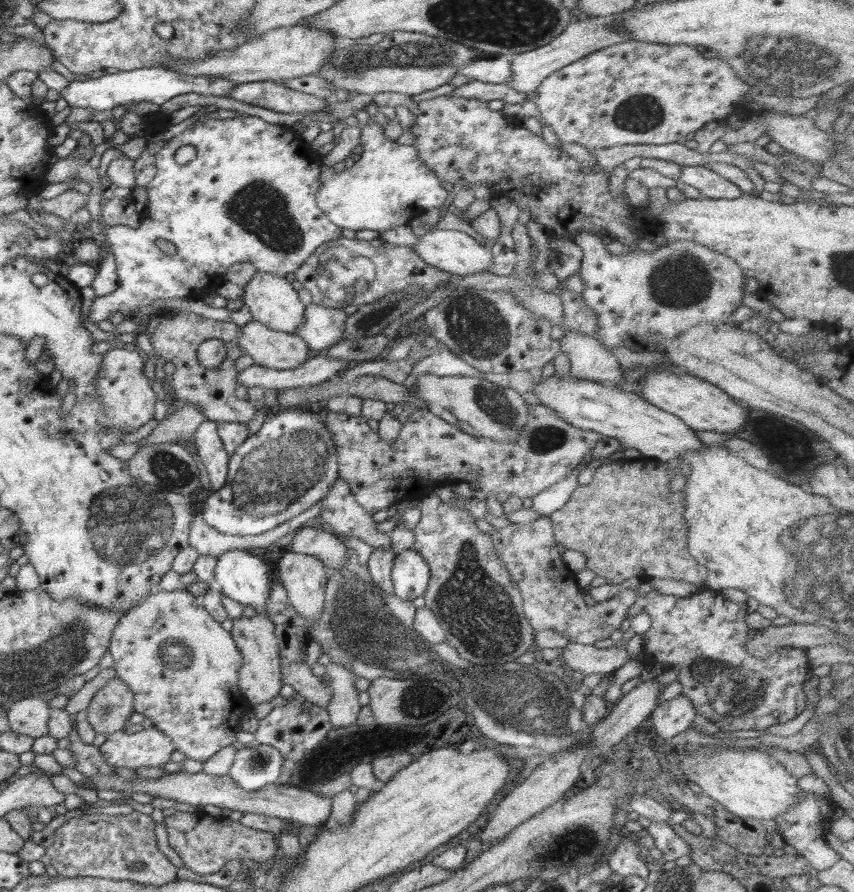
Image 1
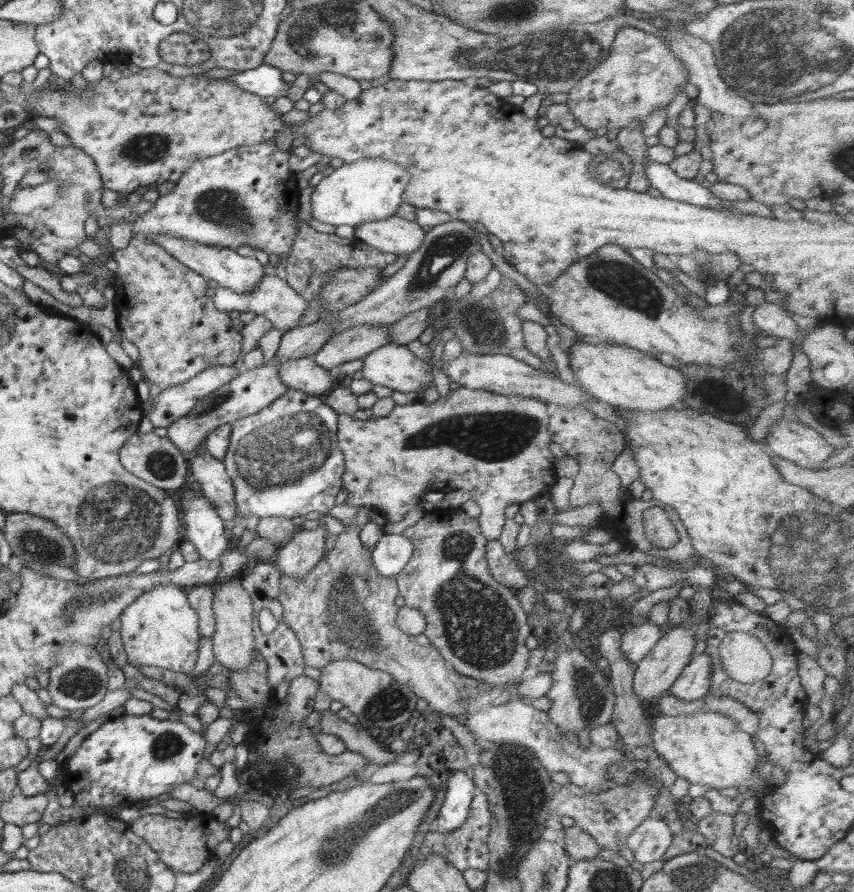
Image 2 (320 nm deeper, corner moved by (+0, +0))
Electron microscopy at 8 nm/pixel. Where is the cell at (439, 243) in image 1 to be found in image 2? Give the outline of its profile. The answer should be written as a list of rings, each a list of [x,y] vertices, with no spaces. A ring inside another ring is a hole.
[[[392,215],[379,221],[359,224],[353,236],[382,252],[409,255],[423,243],[425,234],[418,221]]]

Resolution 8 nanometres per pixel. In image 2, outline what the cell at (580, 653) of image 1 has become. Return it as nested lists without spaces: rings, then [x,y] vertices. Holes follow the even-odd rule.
[[[648,620],[623,634],[621,651],[629,661],[636,664],[654,648],[660,638],[659,627]]]

